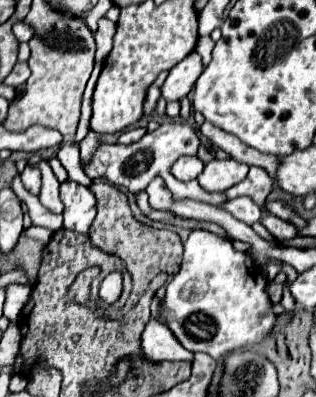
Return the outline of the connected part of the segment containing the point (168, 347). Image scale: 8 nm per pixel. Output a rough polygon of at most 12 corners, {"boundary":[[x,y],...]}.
{"boundary":[[154,296],[150,322],[141,336],[149,362],[191,362],[165,324],[157,322],[161,303]]}

